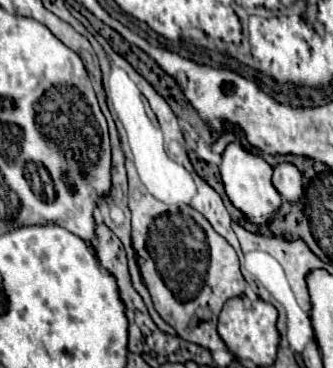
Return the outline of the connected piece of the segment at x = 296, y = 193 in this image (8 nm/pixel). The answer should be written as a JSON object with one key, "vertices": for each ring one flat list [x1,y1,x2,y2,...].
{"vertices":[[284,162,274,168,274,188,286,202,300,202,304,188,302,188,302,176,296,170,296,166]]}

